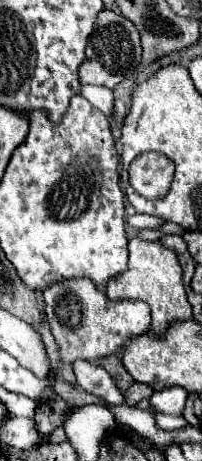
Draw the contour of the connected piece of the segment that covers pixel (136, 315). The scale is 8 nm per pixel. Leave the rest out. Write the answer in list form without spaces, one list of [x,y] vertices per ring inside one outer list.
[[[86,277],[52,283],[42,289],[42,295],[46,303],[46,319],[58,343],[62,363],[112,355],[122,349],[128,337],[144,333],[150,327],[150,307],[144,301],[112,301]]]

